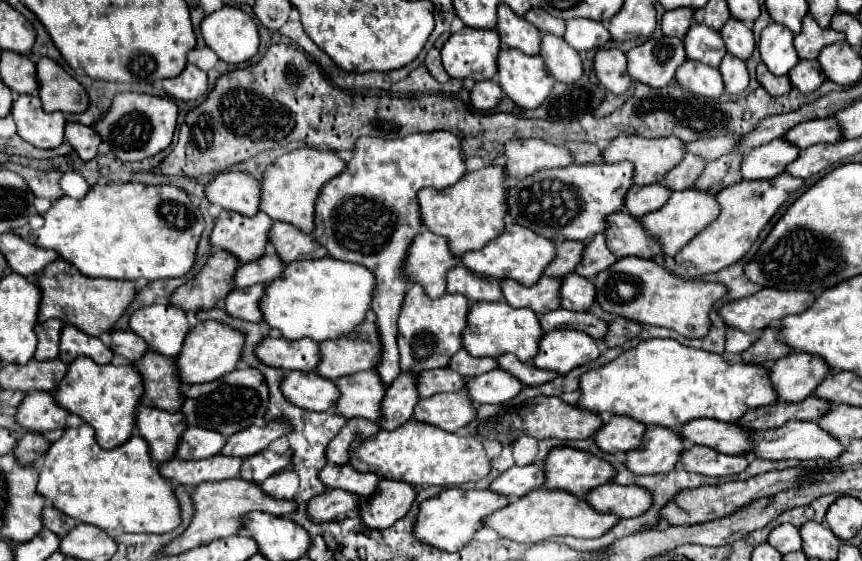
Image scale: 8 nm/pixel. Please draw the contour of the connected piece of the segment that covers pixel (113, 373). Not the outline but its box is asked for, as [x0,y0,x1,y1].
[55,358,143,448]

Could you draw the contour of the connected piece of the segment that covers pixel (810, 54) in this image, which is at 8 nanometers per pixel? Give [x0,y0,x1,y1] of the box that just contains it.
[793,14,845,60]

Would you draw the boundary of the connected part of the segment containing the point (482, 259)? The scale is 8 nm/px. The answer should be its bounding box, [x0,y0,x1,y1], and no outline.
[463,222,555,286]

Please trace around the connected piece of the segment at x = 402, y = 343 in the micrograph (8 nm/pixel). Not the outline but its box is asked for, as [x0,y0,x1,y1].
[399,284,469,370]

